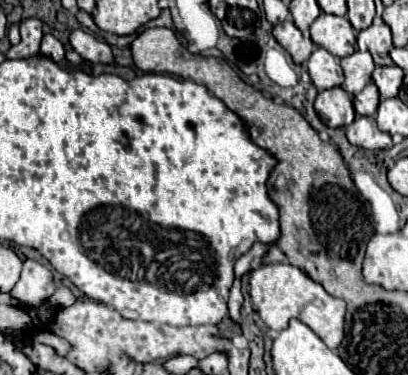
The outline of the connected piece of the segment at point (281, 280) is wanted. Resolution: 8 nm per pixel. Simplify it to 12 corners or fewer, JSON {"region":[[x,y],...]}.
{"region":[[292,265],[250,273],[252,305],[270,329],[306,323],[330,349],[346,303]]}

